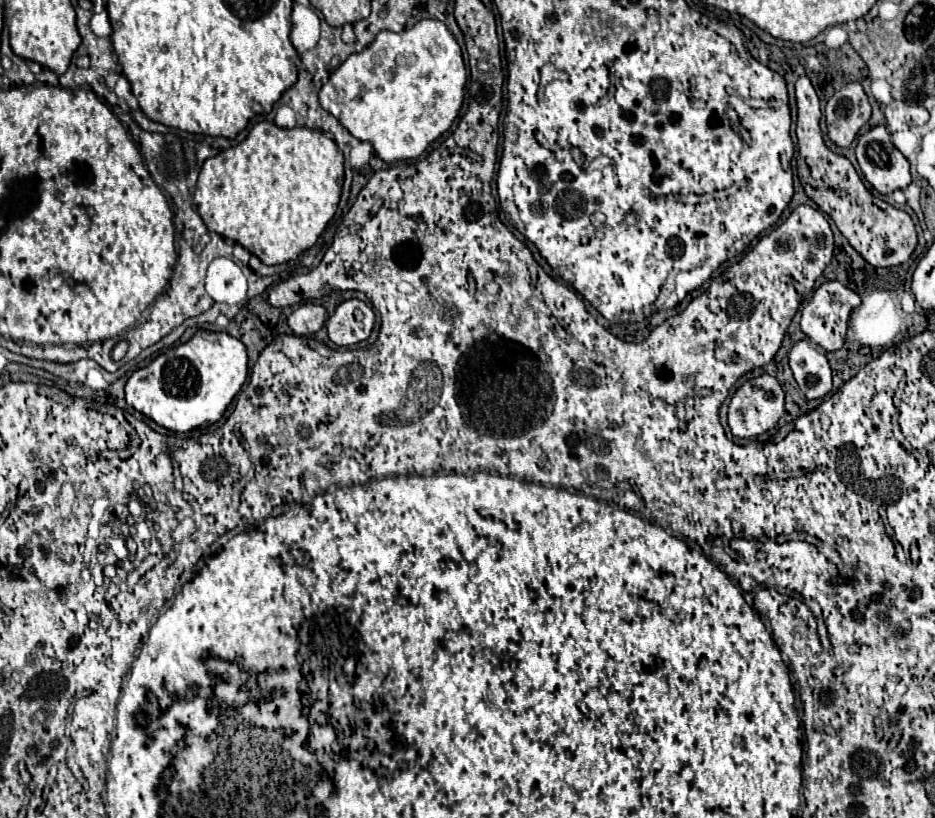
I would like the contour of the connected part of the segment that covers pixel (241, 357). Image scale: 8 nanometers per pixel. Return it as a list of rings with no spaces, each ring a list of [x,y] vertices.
[[[198,330],[186,344],[166,350],[126,382],[126,404],[172,432],[190,432],[218,422],[248,376],[246,346],[226,332]]]

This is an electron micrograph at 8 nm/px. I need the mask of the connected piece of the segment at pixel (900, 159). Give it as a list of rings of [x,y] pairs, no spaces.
[[[874,126],[860,136],[856,158],[864,178],[880,194],[906,188],[912,182],[908,158],[892,144],[886,126]]]

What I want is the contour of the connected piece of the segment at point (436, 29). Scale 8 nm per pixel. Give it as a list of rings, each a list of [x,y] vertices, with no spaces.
[[[420,20],[404,32],[382,30],[366,50],[352,54],[322,86],[320,104],[358,140],[374,146],[384,162],[418,158],[456,120],[464,100],[466,68],[460,44],[442,20]]]

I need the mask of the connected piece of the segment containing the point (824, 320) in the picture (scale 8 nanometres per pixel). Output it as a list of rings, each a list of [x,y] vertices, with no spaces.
[[[826,282],[822,284],[812,300],[806,304],[806,308],[802,310],[802,320],[800,320],[800,328],[802,332],[816,342],[820,348],[824,348],[826,352],[836,352],[842,348],[844,344],[844,336],[846,336],[846,328],[848,328],[848,318],[850,312],[860,304],[860,296],[856,292],[852,292],[850,288],[846,288],[840,282]]]

